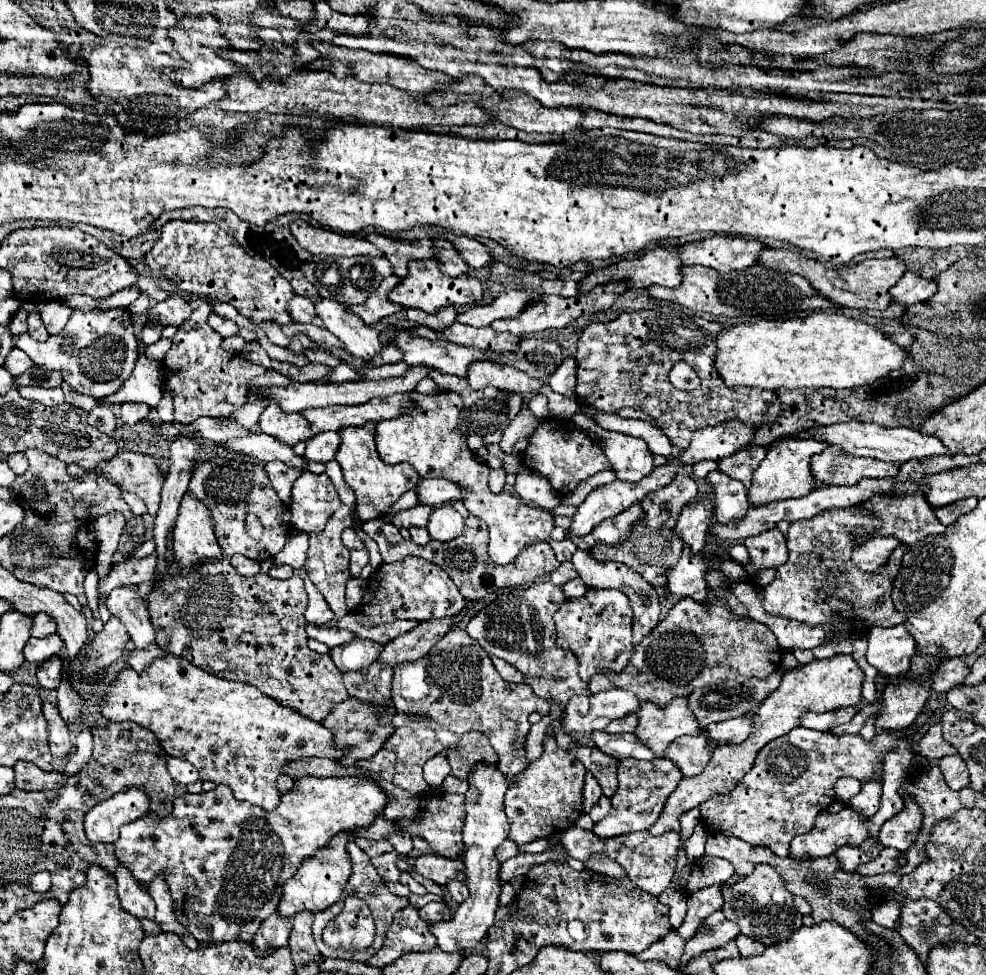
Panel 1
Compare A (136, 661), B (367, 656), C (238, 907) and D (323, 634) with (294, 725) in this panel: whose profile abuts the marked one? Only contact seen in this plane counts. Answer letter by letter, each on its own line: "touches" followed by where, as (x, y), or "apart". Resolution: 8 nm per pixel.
A: touches (148, 665)
B: apart
C: touches (248, 801)
D: apart

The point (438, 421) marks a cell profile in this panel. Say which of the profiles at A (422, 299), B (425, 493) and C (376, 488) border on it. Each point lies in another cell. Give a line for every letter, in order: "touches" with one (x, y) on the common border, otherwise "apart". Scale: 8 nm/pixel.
A: apart
B: touches (447, 479)
C: touches (390, 463)

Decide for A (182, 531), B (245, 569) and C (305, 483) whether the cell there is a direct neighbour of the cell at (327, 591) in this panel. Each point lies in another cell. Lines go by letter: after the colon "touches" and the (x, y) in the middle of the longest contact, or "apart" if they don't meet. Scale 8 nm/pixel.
A: apart
B: apart
C: touches (327, 520)

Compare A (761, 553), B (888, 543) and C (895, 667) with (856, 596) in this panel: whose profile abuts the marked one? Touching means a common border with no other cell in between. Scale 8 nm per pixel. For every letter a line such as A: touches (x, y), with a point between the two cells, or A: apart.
A: touches (788, 552)
B: touches (878, 567)
C: touches (883, 626)

